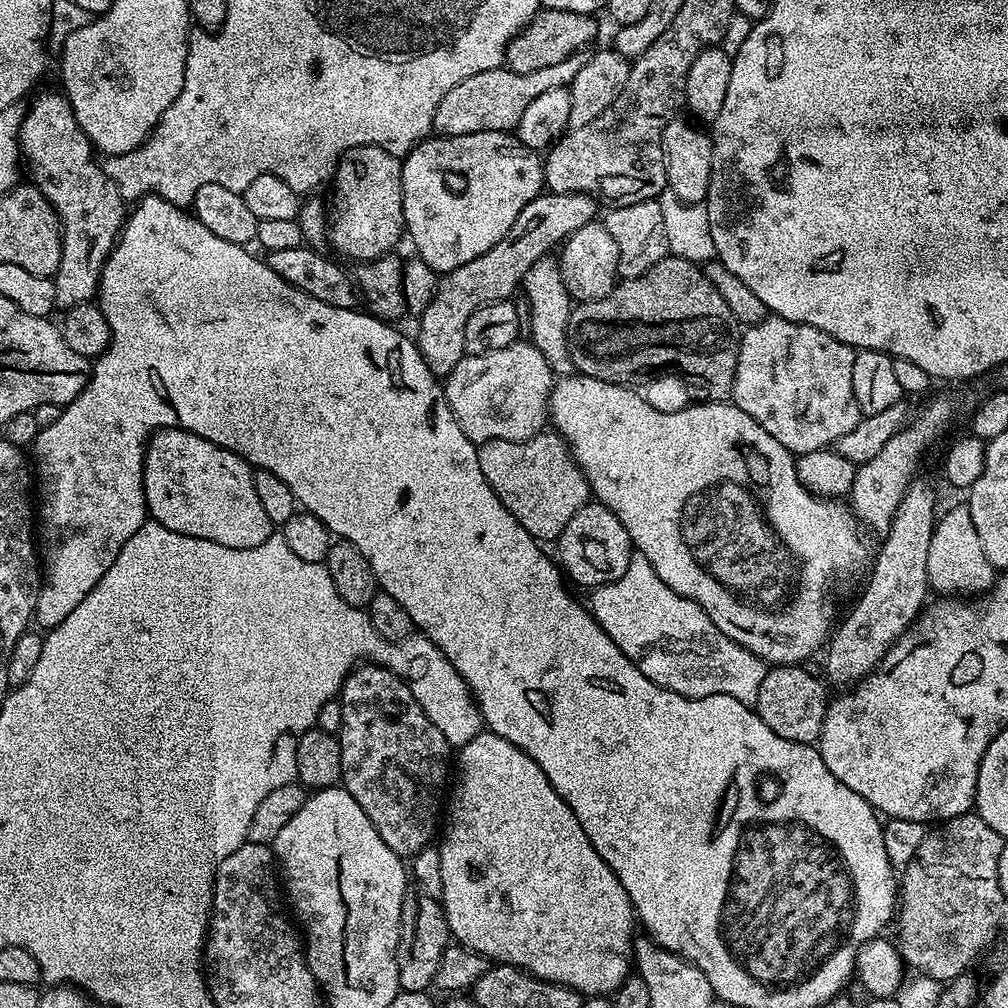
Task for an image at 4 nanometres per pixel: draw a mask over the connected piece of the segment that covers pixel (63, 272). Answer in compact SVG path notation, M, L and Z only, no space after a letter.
M63 91L44 92L32 105L27 105L24 120L20 124L20 155L23 167L30 175L31 183L52 203L52 208L60 218L62 229L62 258L54 277L56 282L56 302L67 310L76 304L89 303L100 291L100 275L108 260L126 219L126 201L115 182L104 173L101 161L94 155L92 143L78 126L74 110Z

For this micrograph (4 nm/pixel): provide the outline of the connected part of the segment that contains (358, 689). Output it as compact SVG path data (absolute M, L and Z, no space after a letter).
M371 662L361 663L359 666L349 672L344 685L341 686L338 699L342 706L342 726L338 733L340 741L340 749L342 750L342 774L340 779L342 786L354 798L354 802L358 802L358 806L362 806L362 810L366 814L366 818L370 818L370 822L374 826L374 830L378 830L378 834L382 838L382 842L386 842L386 846L390 846L390 850L394 850L394 854L398 854L402 858L413 858L418 855L422 849L429 847L433 843L432 835L436 832L436 819L441 819L442 804L440 808L440 791L444 788L444 779L450 776L450 749L444 732L438 730L438 726L434 726L434 722L430 722L430 718L426 718L426 714L422 710L420 703L414 698L414 694L406 686L406 682L402 682L402 678L398 678L390 670L386 670L380 664Z

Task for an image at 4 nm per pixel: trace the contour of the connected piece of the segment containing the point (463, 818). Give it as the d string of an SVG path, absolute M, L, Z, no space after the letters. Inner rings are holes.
M481 730L466 746L458 749L457 758L454 760L454 780L456 776L456 789L452 792L452 805L447 805L446 820L448 816L448 829L444 832L444 841L438 844L442 868L442 896L440 900L444 905L444 917L448 923L451 939L455 943L463 944L465 948L482 954L490 962L496 964L512 964L516 968L523 968L533 976L549 980L555 984L561 984L572 988L585 997L607 997L615 993L622 986L622 982L630 974L634 964L634 913L632 903L622 886L620 879L610 870L608 863L594 850L590 838L586 838L586 830L582 830L582 822L570 810L570 806L550 786L550 778L542 774L542 766L530 758L518 746L506 742L498 734L487 730Z

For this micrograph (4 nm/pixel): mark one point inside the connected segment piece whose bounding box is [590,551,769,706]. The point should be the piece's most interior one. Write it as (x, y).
(669, 637)

